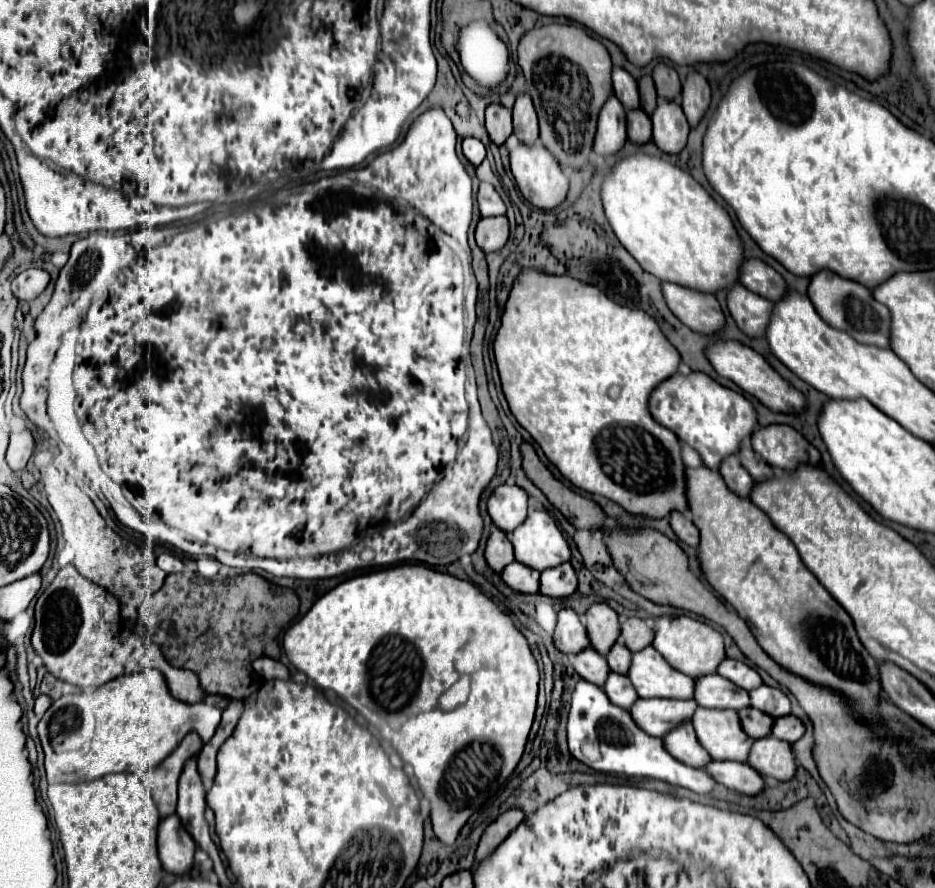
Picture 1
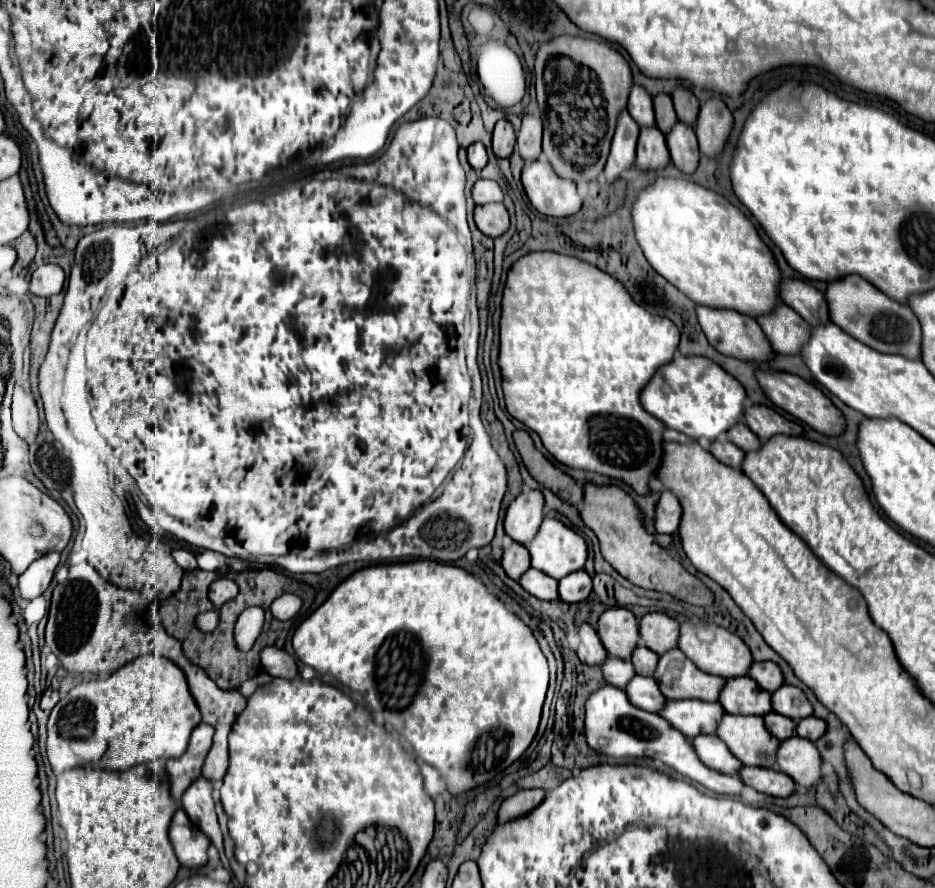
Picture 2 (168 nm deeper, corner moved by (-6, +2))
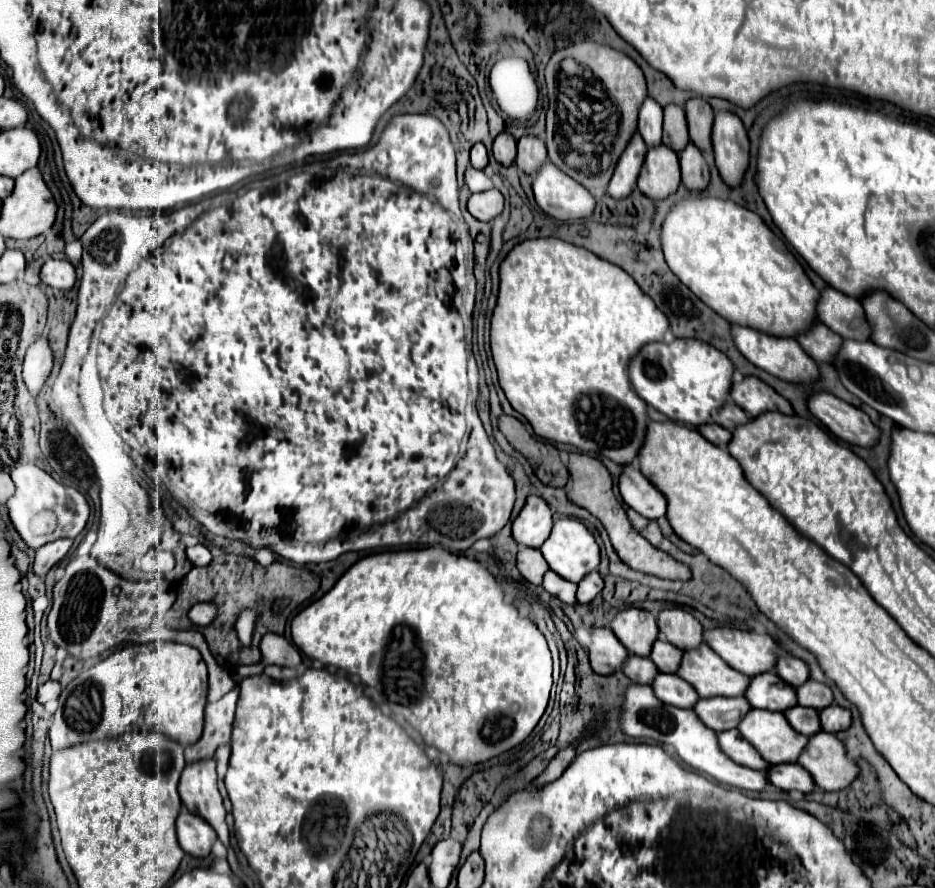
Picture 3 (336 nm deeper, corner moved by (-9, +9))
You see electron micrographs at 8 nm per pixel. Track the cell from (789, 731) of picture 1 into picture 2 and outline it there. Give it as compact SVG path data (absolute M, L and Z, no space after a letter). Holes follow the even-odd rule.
M808 716L796 724L796 734L806 740L818 740L826 732L826 722L814 716Z

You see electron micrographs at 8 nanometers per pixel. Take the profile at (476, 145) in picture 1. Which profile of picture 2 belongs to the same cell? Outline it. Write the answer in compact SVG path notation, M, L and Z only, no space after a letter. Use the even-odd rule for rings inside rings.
M474 142L472 146L468 146L468 162L474 170L482 170L488 162L488 154L486 154L486 146L482 142Z

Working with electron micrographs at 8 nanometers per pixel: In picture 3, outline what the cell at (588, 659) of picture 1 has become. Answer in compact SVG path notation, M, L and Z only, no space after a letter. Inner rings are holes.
M629 655L627 663L623 665L623 673L633 681L633 683L641 683L641 685L649 685L659 669L655 669L655 663L649 657L637 657L637 655Z

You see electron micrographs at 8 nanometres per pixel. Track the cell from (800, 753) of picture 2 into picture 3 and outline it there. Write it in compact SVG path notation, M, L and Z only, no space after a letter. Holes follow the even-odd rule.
M827 731L809 737L809 745L803 749L799 765L803 765L813 775L817 787L825 791L849 787L861 771L859 765L847 757L843 741Z

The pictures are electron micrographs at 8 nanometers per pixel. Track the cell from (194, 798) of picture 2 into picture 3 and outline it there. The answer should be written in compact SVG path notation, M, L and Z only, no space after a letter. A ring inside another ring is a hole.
M201 759L187 763L179 781L179 795L185 807L191 813L203 817L215 829L223 845L229 847L225 807L215 781L217 781L215 759Z

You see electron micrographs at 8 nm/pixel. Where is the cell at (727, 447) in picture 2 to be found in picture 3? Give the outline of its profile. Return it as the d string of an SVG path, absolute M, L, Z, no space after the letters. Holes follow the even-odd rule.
M705 423L705 425L701 425L697 431L699 431L707 441L711 441L711 443L715 443L715 445L719 445L719 447L725 447L725 445L729 443L729 439L731 439L731 431L727 431L725 427L721 427L721 425L717 425L717 423Z

